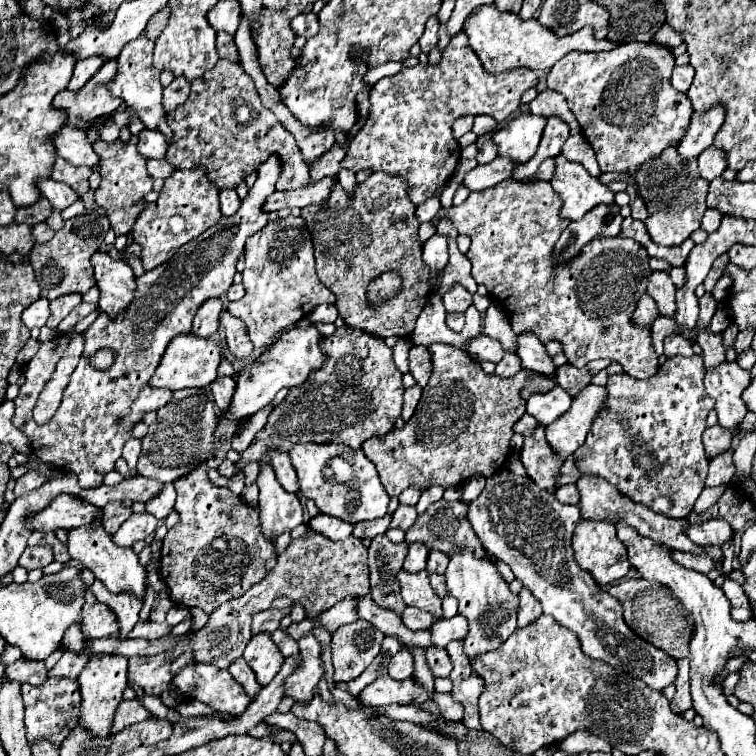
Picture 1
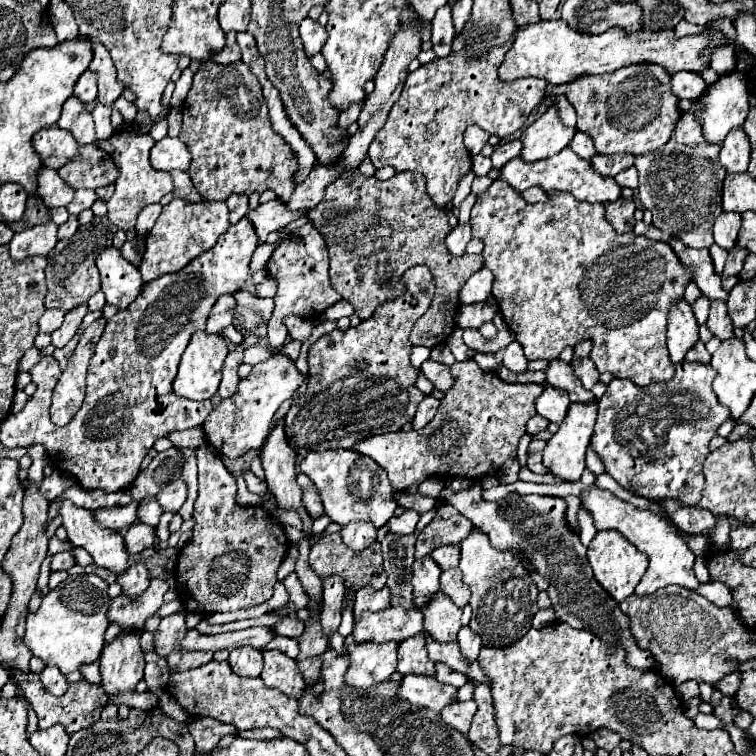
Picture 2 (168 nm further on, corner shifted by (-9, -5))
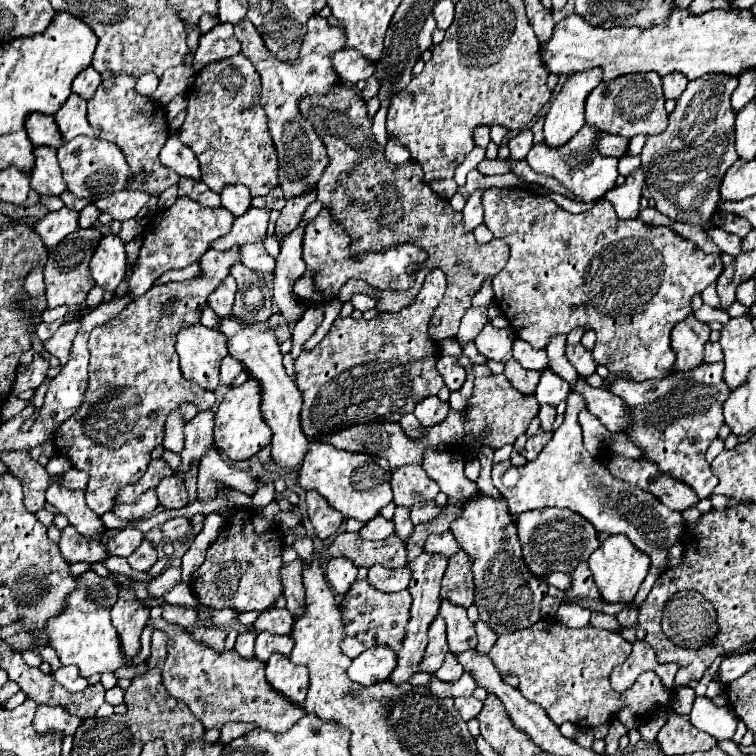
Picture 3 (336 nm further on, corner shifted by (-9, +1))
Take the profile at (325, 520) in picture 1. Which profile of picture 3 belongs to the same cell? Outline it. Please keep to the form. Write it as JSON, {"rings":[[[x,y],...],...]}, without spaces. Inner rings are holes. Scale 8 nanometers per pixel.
{"rings":[[[375,516],[359,530],[359,536],[363,540],[385,540],[391,534],[393,534],[393,524],[391,520],[385,520],[383,516]]]}

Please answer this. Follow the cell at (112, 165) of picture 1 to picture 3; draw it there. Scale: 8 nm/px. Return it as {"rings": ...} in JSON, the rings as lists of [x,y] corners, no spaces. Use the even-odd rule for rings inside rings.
{"rings":[[[111,76],[111,80],[103,80],[95,94],[87,100],[87,120],[93,126],[101,128],[99,138],[113,142],[121,148],[125,154],[129,166],[131,166],[131,178],[125,186],[125,190],[139,190],[147,192],[151,196],[159,196],[167,188],[175,186],[179,182],[179,174],[171,172],[163,164],[159,164],[159,148],[163,146],[163,140],[167,138],[169,126],[165,124],[165,110],[149,102],[145,96],[135,92],[135,78],[133,76]]]}

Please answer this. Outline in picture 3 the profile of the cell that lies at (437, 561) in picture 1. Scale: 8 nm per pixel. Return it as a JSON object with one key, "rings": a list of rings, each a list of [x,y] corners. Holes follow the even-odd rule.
{"rings":[[[443,532],[443,534],[433,534],[429,536],[429,540],[425,542],[425,552],[431,554],[441,554],[441,556],[453,556],[457,554],[461,548],[457,544],[457,540],[453,538],[451,532]]]}

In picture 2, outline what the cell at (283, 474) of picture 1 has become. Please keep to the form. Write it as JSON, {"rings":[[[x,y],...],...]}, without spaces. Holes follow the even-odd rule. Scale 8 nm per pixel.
{"rings":[[[303,474],[297,476],[297,482],[299,482],[299,486],[303,488],[303,506],[307,508],[309,516],[311,516],[313,520],[319,518],[319,516],[323,516],[325,510],[323,510],[323,504],[321,504],[319,492],[315,490],[315,484],[313,484],[307,476],[303,476]]]}

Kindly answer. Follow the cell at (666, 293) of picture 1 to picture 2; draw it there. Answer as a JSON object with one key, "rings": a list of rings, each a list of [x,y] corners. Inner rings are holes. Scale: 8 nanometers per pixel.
{"rings":[[[681,300],[671,308],[669,314],[669,330],[667,330],[667,348],[673,364],[683,362],[685,354],[699,340],[699,326],[695,322],[691,306]]]}

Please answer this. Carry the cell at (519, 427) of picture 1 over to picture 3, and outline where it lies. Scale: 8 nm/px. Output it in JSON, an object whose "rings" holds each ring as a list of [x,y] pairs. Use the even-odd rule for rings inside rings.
{"rings":[[[541,406],[539,408],[539,420],[541,420],[541,430],[545,430],[545,432],[551,432],[551,424],[553,424],[553,420],[555,420],[555,408],[553,406]]]}

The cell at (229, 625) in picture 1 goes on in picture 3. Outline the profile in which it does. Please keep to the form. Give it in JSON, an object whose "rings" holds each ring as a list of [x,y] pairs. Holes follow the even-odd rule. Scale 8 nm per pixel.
{"rings":[[[341,532],[327,546],[327,556],[343,556],[351,560],[355,566],[365,568],[371,568],[375,564],[381,564],[385,568],[403,568],[407,564],[407,550],[395,534],[379,542],[367,542],[359,540],[357,532]]]}

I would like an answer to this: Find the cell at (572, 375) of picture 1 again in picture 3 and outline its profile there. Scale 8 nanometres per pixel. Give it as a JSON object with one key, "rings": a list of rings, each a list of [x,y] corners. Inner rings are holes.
{"rings":[[[577,344],[577,346],[567,346],[567,348],[565,348],[565,354],[567,354],[567,360],[575,366],[575,370],[577,370],[579,376],[585,376],[585,378],[587,378],[587,376],[595,374],[597,364],[593,362],[591,352],[585,350],[581,344]]]}

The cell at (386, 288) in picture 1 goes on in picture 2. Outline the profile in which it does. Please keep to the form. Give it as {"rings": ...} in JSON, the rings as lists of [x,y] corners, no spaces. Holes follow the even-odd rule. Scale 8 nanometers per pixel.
{"rings":[[[413,266],[409,268],[403,278],[407,286],[405,294],[397,300],[391,300],[383,306],[377,308],[377,312],[369,318],[363,320],[355,328],[347,328],[345,332],[333,330],[327,336],[321,336],[307,352],[307,360],[321,360],[319,372],[309,376],[307,390],[299,396],[295,396],[291,410],[285,416],[285,434],[291,444],[291,448],[297,452],[297,462],[305,458],[307,452],[319,450],[333,450],[333,448],[351,448],[355,442],[375,436],[375,434],[387,434],[387,432],[397,432],[401,430],[407,422],[413,420],[415,410],[419,402],[425,398],[425,394],[415,386],[415,380],[419,376],[419,368],[411,366],[411,326],[415,324],[417,318],[421,318],[429,306],[431,298],[435,294],[435,282],[431,270],[427,266]]]}

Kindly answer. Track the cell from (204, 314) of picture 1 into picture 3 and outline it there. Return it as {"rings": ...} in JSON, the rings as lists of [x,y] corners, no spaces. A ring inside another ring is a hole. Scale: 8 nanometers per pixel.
{"rings":[[[229,276],[207,300],[207,304],[213,308],[213,312],[219,316],[219,318],[229,318],[231,316],[231,306],[233,306],[233,300],[235,300],[235,294],[237,294],[237,284],[233,280],[233,276]]]}

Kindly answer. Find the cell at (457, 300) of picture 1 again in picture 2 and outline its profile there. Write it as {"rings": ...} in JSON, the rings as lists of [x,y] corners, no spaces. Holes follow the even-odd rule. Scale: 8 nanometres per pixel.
{"rings":[[[469,304],[461,306],[457,312],[457,326],[459,328],[479,328],[485,322],[491,322],[497,314],[495,304]]]}

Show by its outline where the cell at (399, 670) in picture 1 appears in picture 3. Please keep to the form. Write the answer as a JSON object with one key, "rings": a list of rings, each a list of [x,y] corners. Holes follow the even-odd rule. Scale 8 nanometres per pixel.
{"rings":[[[435,618],[429,628],[429,644],[425,648],[425,656],[419,662],[419,672],[435,674],[441,668],[443,656],[447,654],[447,638],[445,638],[445,624],[443,618]]]}

